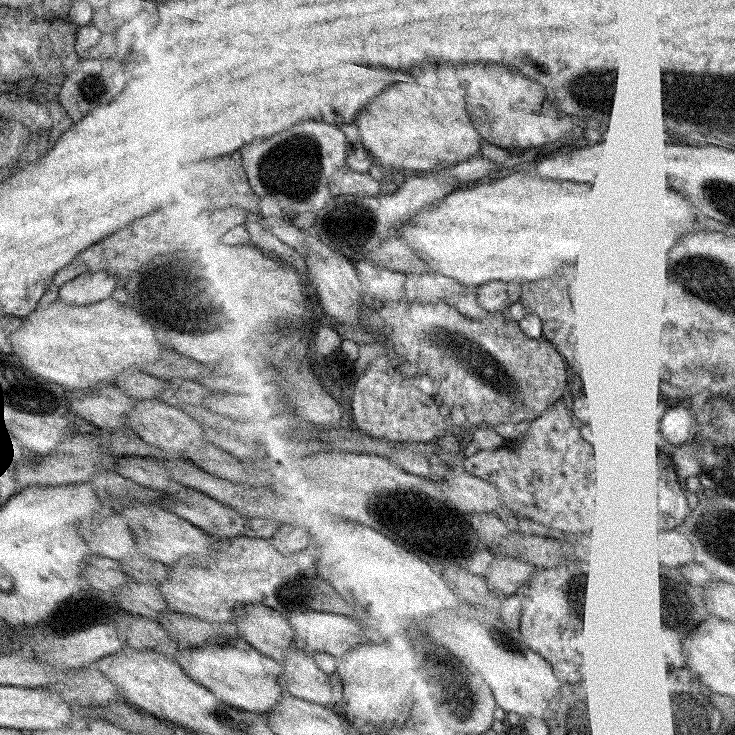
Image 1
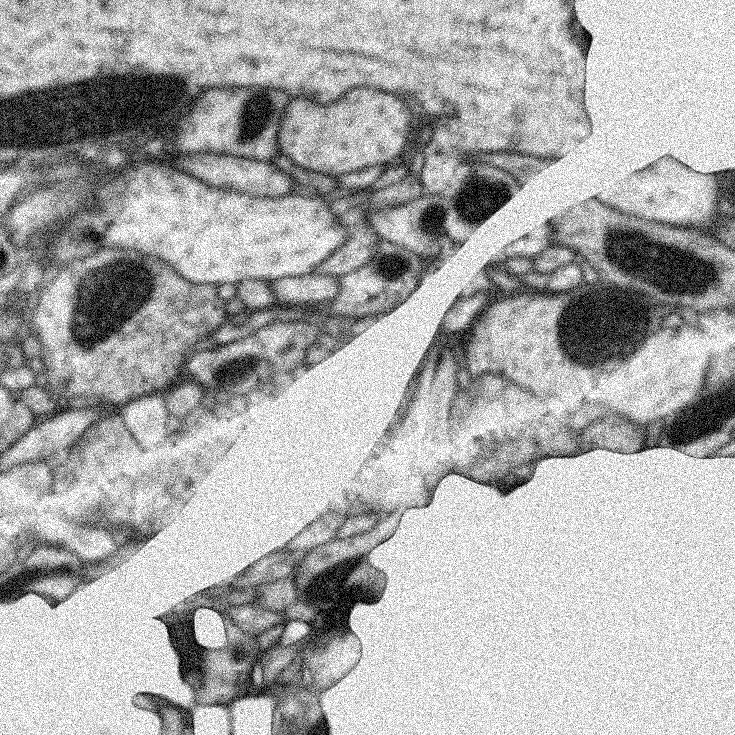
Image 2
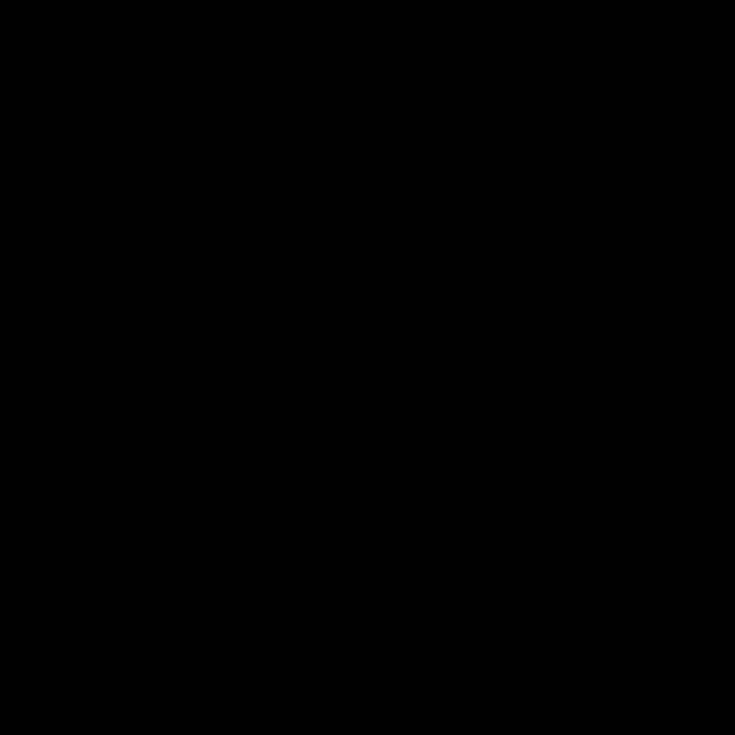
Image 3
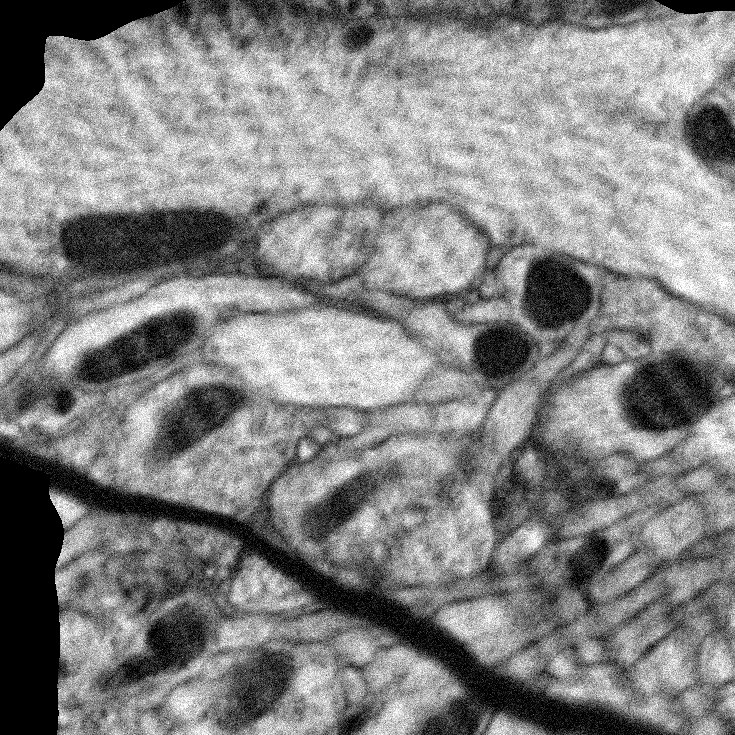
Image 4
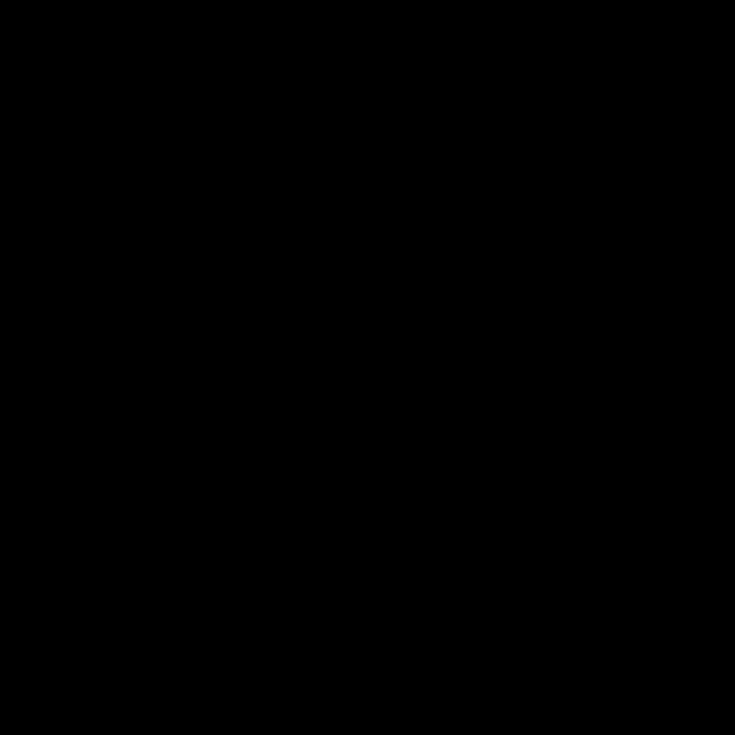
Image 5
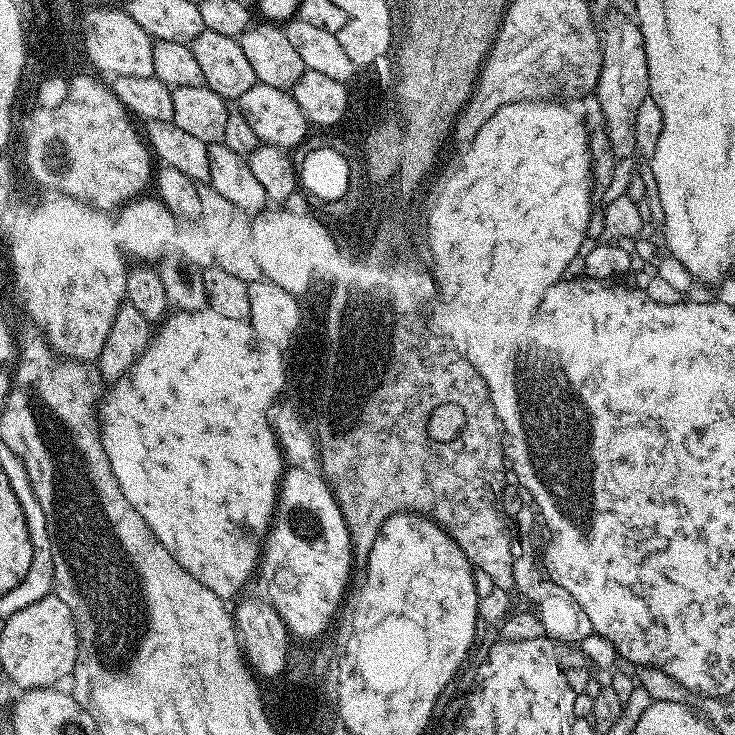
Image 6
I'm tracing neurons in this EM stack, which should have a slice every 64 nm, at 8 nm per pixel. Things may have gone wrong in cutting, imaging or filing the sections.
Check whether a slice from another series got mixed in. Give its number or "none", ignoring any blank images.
6

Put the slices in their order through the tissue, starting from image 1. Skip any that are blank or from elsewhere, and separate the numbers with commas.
1, 4, 2

